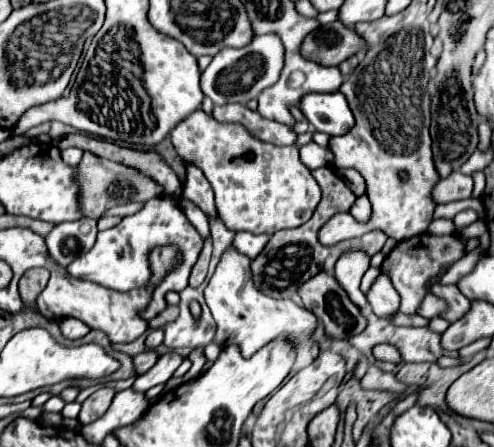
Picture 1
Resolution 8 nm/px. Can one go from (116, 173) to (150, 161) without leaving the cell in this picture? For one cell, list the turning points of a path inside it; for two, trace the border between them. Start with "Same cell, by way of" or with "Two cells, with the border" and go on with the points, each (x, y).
Two cells, with the border (96, 155), (104, 159), (113, 160), (113, 162), (120, 162), (131, 168), (136, 168), (136, 171), (150, 176), (150, 179), (155, 180), (162, 187)

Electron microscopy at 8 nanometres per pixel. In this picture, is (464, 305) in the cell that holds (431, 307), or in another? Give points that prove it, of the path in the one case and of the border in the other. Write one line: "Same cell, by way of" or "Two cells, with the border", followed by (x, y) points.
Two cells, with the border (430, 293), (433, 293), (435, 296), (441, 298), (441, 300), (446, 301), (447, 309), (442, 313), (441, 316)

